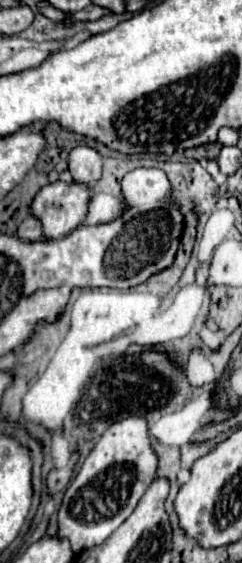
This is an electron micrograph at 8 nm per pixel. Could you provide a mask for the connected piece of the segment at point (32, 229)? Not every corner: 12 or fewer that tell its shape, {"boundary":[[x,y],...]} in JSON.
{"boundary":[[28,215],[20,227],[20,239],[40,239],[44,235],[42,221]]}

